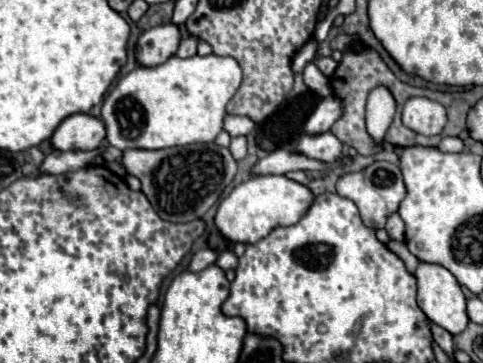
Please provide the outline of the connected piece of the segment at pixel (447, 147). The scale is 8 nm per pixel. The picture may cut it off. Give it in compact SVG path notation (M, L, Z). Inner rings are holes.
M444 138L442 144L438 144L438 150L442 152L462 152L464 144L460 138Z

